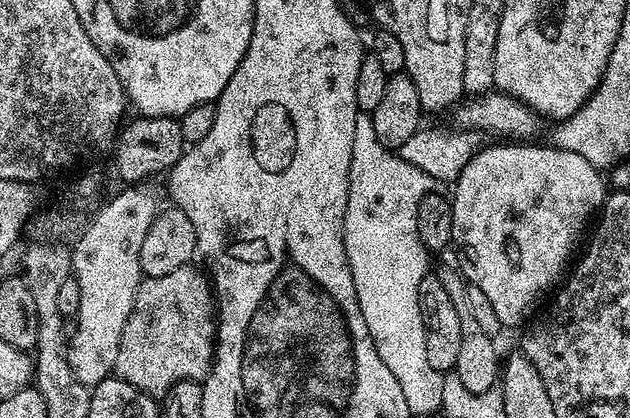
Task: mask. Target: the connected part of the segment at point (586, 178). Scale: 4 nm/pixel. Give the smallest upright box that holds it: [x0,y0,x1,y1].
[452,144,608,327]

